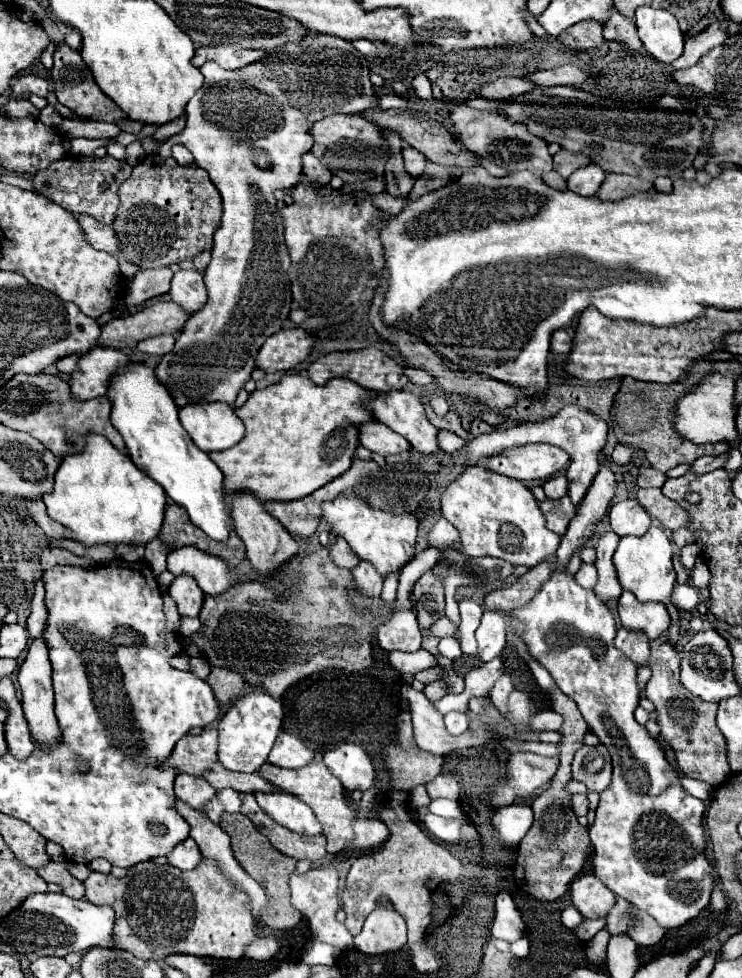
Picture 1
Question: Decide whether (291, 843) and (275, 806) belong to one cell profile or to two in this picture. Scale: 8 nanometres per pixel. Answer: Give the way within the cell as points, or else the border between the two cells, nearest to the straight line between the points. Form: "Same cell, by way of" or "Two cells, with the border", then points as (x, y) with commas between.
Two cells, with the border (255, 793), (258, 806), (266, 814), (269, 814), (270, 818), (278, 821), (278, 824), (306, 836), (322, 834)

